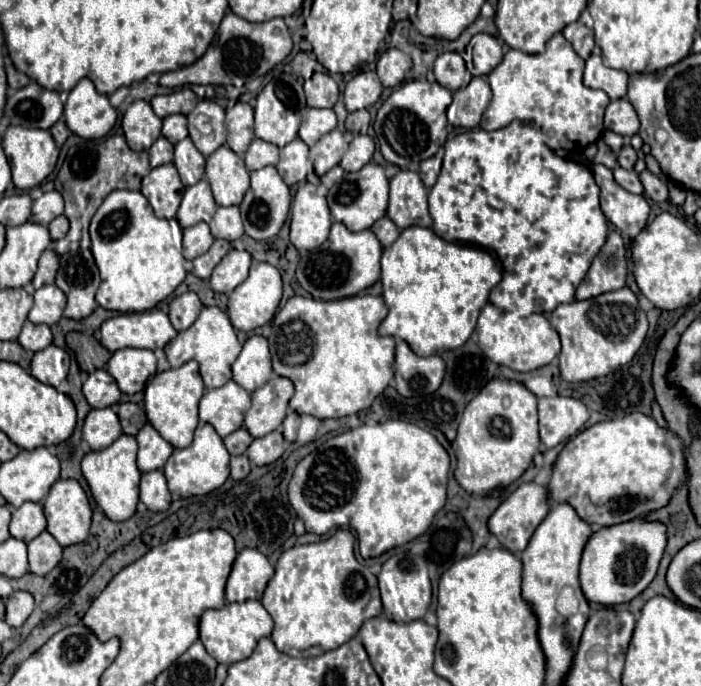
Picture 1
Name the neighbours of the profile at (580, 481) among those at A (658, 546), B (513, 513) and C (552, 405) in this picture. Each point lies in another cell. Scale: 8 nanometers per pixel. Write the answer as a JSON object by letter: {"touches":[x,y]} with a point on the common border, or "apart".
{"A":{"touches":[622,522]},"B":{"touches":[548,494]},"C":{"touches":[578,433]}}

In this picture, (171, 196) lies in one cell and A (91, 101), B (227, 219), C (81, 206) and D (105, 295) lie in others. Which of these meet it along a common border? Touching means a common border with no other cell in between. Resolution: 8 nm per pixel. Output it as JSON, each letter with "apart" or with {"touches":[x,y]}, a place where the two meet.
{"A":"apart","B":"apart","C":{"touches":[143,178]},"D":{"touches":[152,207]}}

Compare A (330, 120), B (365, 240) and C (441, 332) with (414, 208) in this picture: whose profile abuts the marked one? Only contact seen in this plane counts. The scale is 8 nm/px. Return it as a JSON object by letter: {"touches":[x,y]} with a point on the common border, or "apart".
{"A":"apart","B":"apart","C":{"touches":[417,225]}}

